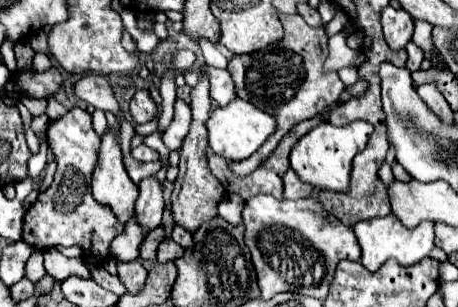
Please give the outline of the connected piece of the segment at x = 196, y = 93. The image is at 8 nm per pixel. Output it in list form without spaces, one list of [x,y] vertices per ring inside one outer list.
[[[201,67],[201,75],[199,75],[199,83],[191,89],[191,111],[193,111],[193,121],[191,121],[191,129],[187,133],[187,137],[183,139],[181,145],[181,161],[179,161],[179,177],[175,181],[175,189],[171,195],[171,203],[173,203],[173,219],[183,225],[189,231],[195,231],[203,221],[211,221],[211,217],[217,215],[217,201],[223,197],[225,189],[219,183],[219,179],[211,173],[209,165],[207,165],[207,119],[211,115],[211,97],[209,97],[209,81],[207,81],[207,73],[203,71],[205,67]]]

